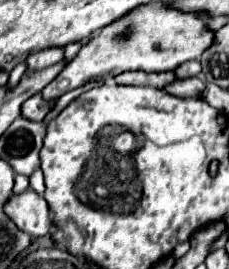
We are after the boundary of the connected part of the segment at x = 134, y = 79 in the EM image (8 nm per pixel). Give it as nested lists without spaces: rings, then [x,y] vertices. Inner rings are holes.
[[[124,72],[116,76],[118,84],[138,84],[138,86],[152,86],[152,88],[166,88],[176,80],[174,72],[158,72],[158,74],[144,74],[144,72]]]

